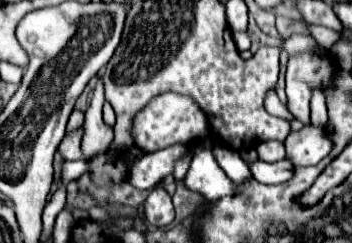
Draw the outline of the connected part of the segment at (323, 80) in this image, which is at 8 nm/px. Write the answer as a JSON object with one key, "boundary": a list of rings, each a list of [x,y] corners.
{"boundary":[[[299,54],[287,64],[287,110],[307,126],[311,88],[327,88],[333,82],[335,66],[329,54]]]}

